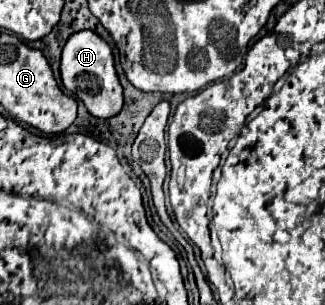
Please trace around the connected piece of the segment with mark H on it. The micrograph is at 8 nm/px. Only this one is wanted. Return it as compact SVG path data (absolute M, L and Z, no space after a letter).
M79 30L69 36L61 54L61 82L97 118L111 118L123 106L123 86L119 82L111 46L93 30Z

